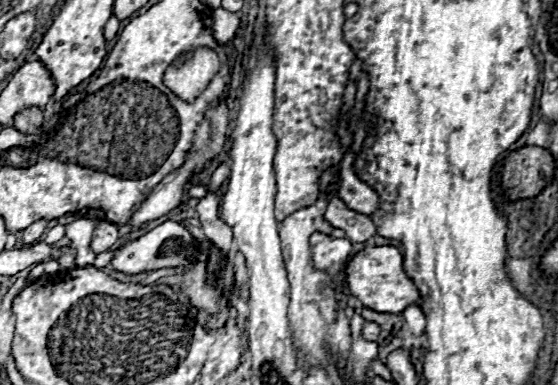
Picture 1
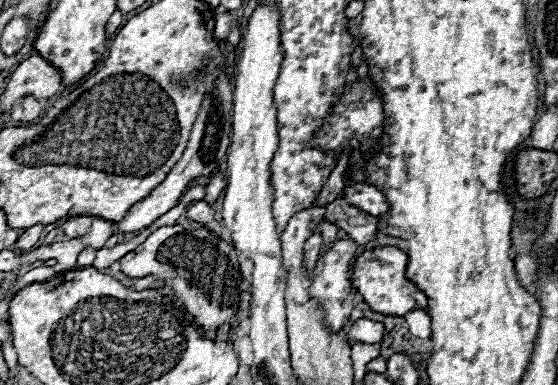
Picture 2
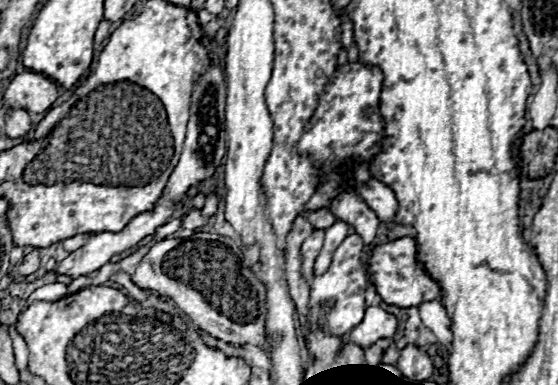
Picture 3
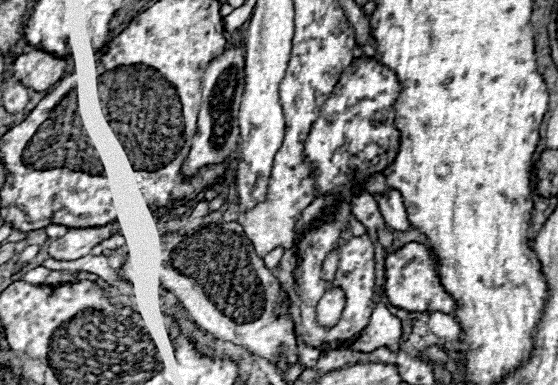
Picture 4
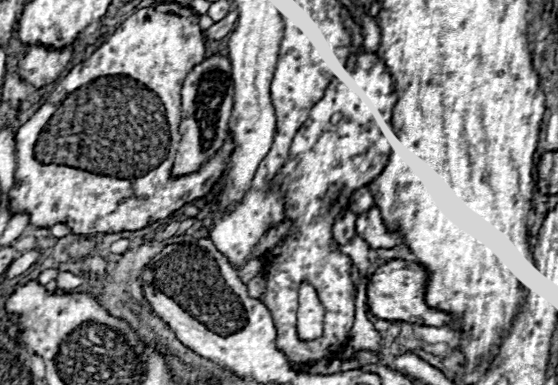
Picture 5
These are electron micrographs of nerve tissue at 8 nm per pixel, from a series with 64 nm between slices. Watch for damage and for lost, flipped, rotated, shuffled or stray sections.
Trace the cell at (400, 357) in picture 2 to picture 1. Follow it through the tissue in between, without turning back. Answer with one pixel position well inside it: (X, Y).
(399, 362)

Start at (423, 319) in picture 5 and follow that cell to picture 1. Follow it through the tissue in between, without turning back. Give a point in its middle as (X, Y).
(375, 277)

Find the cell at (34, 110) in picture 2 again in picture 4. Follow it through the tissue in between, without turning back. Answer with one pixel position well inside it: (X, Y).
(16, 98)

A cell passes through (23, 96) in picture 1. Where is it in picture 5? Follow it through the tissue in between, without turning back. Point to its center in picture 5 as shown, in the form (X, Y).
(43, 66)

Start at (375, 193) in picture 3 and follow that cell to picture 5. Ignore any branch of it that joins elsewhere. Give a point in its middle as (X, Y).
(369, 225)

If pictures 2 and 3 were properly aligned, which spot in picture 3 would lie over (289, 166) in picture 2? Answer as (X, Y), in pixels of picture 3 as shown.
(287, 165)

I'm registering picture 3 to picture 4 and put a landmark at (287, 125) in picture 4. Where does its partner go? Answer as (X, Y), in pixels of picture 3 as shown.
(275, 127)

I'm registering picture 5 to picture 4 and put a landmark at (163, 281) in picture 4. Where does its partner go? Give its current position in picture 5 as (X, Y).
(141, 294)

